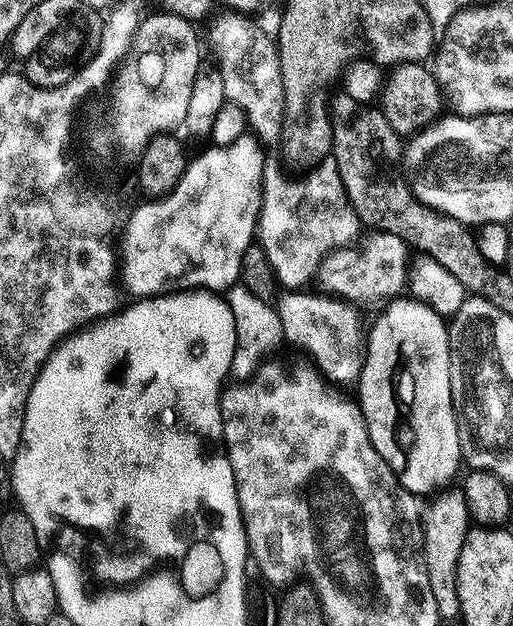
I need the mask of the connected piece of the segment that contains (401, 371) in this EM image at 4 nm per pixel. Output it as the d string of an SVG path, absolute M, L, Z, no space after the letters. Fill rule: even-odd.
M398 296L382 310L385 311L367 330L365 363L361 365L361 377L355 383L355 398L361 415L365 417L375 452L379 452L394 470L403 488L414 496L433 496L453 482L451 480L461 466L461 458L463 462L463 430L453 408L455 380L451 376L449 327L439 312L412 296Z

